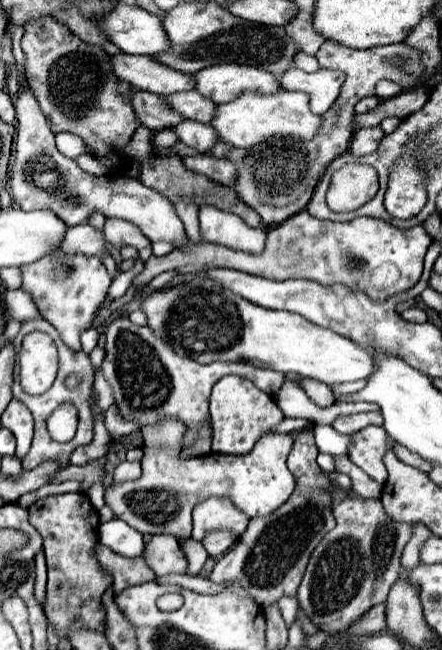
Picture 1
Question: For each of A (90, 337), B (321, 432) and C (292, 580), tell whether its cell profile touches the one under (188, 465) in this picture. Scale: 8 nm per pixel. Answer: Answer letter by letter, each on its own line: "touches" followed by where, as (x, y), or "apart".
A: apart
B: apart
C: touches (291, 474)

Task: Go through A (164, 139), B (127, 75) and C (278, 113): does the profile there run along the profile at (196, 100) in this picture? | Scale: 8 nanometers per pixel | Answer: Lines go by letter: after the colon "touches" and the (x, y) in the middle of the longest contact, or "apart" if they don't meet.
A: apart
B: touches (179, 91)
C: touches (213, 115)

